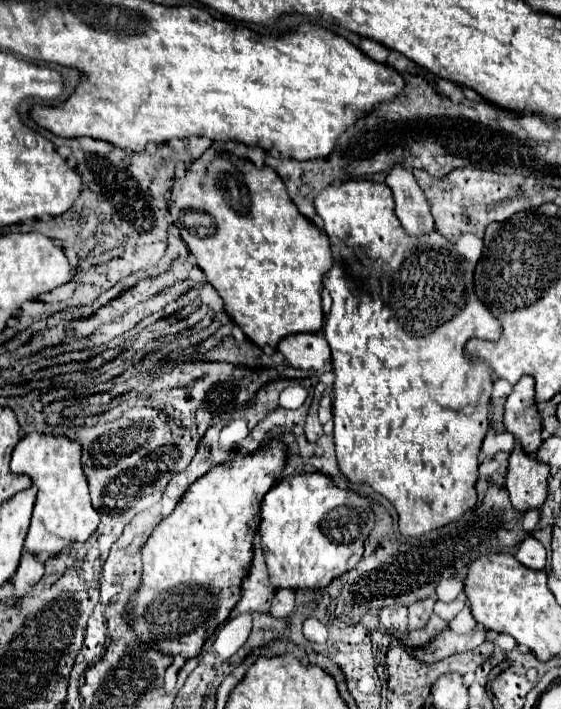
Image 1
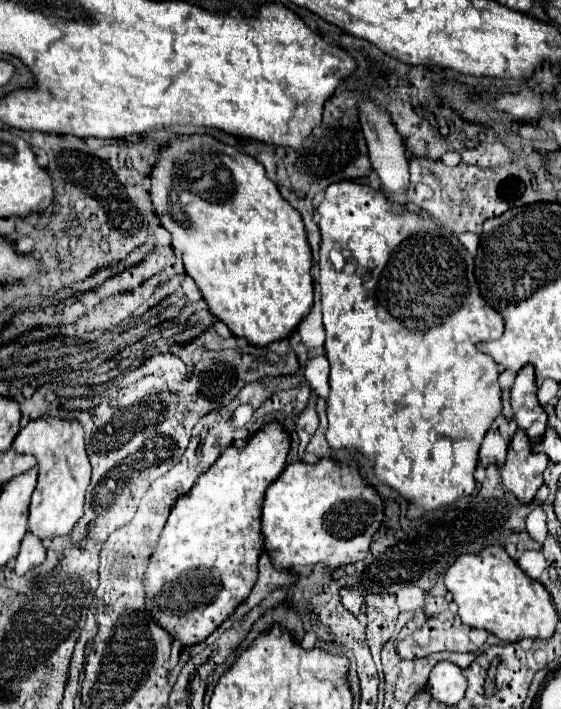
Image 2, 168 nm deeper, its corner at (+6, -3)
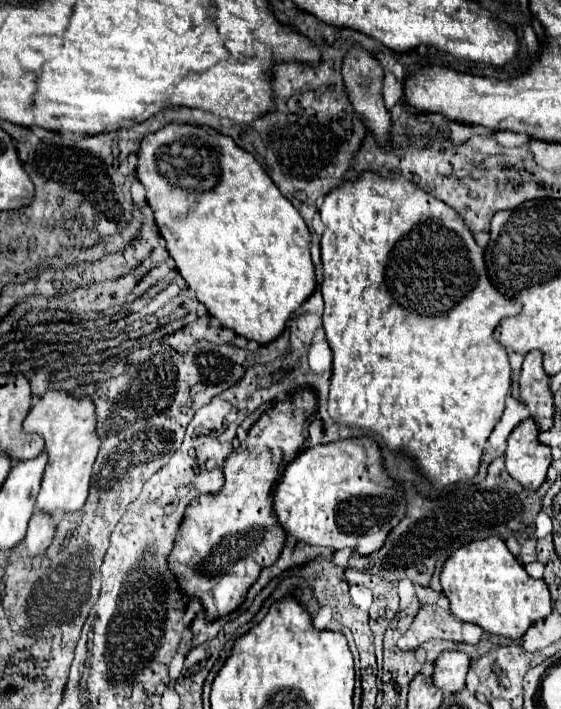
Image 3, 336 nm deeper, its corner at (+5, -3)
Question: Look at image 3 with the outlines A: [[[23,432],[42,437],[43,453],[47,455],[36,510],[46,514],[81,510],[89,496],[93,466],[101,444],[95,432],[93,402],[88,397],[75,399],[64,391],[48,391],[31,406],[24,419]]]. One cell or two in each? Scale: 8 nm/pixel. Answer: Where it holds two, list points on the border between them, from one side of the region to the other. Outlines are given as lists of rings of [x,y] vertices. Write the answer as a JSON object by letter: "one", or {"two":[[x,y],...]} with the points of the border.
{"A":"one"}

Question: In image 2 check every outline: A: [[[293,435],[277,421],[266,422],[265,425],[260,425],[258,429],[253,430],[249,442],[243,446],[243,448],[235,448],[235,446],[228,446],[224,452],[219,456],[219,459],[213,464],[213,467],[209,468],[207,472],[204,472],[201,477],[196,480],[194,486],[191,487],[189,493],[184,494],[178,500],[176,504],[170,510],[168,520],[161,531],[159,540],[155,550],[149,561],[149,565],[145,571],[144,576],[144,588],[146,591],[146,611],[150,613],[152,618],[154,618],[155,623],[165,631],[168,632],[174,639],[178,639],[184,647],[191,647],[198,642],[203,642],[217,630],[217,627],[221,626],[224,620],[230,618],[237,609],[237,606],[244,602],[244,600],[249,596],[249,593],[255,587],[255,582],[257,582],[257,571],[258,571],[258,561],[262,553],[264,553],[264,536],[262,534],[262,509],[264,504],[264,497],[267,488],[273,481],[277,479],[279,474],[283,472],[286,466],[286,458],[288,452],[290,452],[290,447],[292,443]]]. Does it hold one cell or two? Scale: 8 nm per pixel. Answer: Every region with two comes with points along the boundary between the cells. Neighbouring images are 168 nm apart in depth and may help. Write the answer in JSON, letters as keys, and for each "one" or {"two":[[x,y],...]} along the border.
{"A":"one"}

